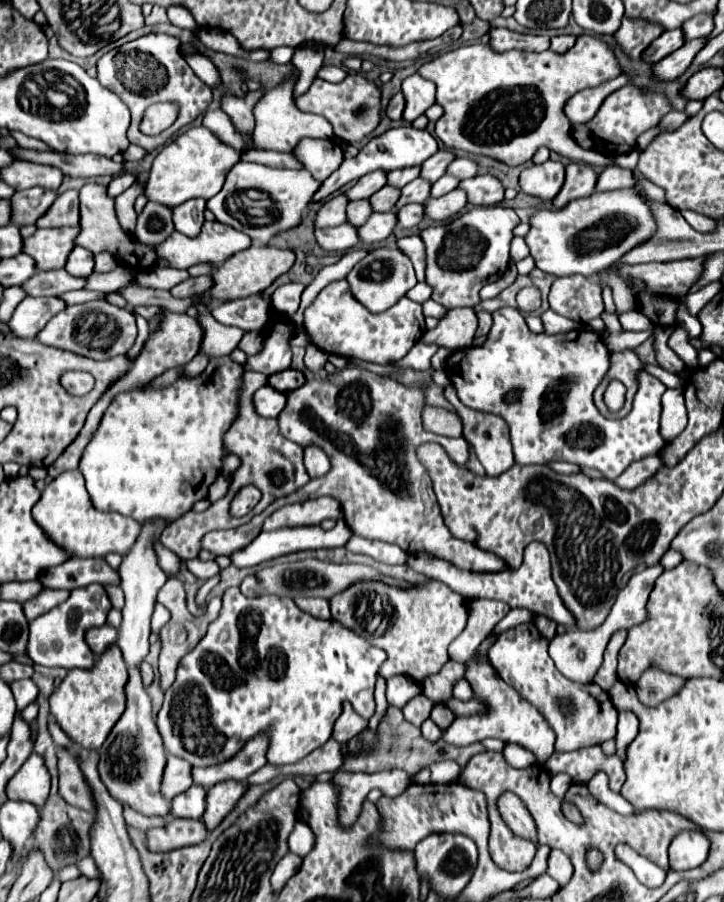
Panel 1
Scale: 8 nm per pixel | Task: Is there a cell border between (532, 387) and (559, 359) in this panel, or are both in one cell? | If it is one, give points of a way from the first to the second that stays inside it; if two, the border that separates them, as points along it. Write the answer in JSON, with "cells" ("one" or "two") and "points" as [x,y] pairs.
{"cells":"one","points":[[551,359]]}

